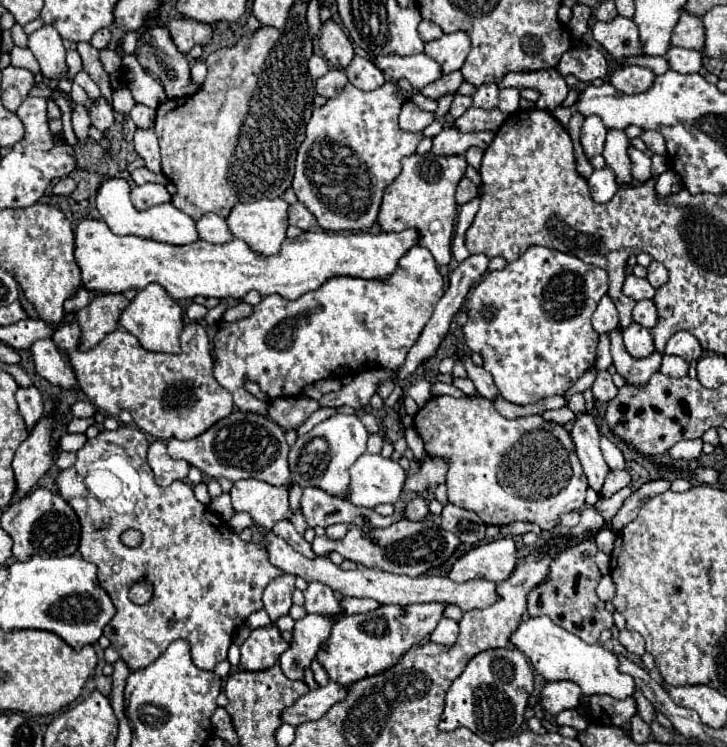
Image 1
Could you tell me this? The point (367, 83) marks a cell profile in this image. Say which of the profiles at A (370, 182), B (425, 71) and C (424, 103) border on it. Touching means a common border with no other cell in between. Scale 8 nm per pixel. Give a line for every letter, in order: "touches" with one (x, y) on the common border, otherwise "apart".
A: touches (365, 89)
B: touches (379, 68)
C: apart

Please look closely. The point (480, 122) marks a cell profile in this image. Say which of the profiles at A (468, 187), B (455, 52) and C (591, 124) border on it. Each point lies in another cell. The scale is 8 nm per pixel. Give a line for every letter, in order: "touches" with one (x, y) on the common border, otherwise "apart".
A: apart
B: apart
C: apart

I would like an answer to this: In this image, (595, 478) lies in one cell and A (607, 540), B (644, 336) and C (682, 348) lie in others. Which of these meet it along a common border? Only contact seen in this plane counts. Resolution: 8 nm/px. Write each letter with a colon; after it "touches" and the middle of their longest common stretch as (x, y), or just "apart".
A: apart
B: apart
C: apart

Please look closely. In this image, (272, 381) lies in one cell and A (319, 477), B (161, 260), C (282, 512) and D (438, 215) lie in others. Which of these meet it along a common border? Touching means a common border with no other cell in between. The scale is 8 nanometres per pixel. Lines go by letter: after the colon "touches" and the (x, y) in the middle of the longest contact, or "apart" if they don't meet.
A: apart
B: touches (340, 275)
C: apart
D: touches (430, 253)

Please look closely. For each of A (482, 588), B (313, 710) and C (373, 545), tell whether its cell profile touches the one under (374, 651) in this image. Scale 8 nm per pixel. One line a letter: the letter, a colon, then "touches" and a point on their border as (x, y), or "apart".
A: touches (415, 603)
B: touches (338, 683)
C: apart

